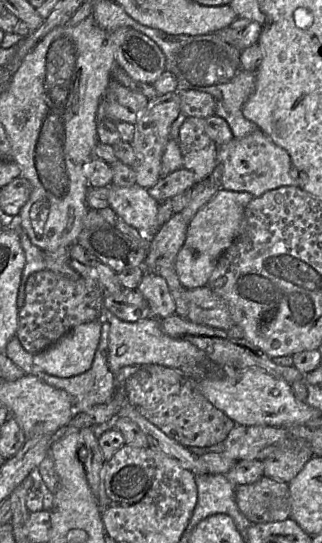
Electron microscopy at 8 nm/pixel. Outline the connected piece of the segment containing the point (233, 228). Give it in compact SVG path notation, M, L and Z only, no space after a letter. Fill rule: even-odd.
M220 189L204 204L188 224L186 240L175 260L175 270L187 289L207 286L222 253L240 235L244 226L244 210L254 196L246 191Z

